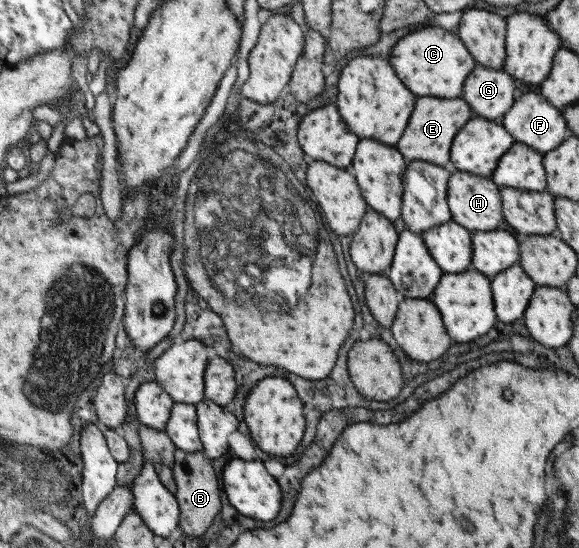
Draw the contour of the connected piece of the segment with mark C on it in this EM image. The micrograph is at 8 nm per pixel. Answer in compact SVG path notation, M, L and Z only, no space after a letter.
M424 25L400 38L391 50L391 66L397 78L415 96L435 96L435 98L457 98L463 93L463 83L476 67L476 61L466 50L461 39L439 26Z

